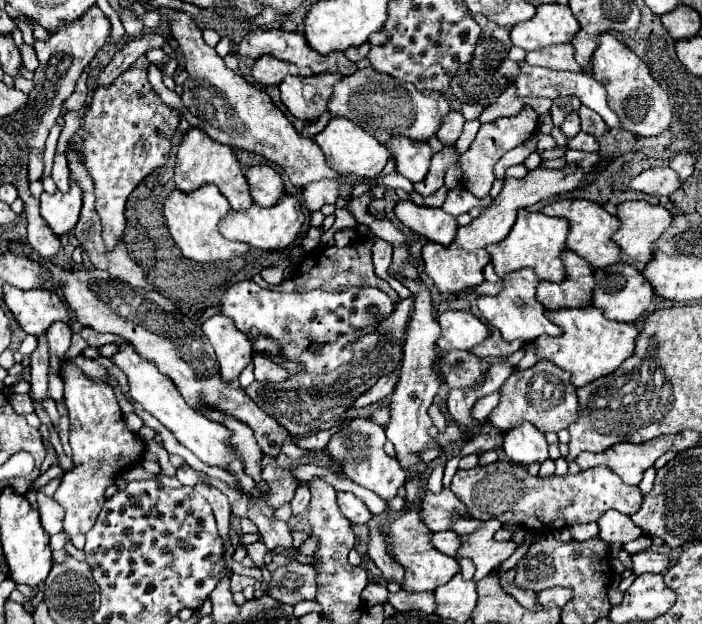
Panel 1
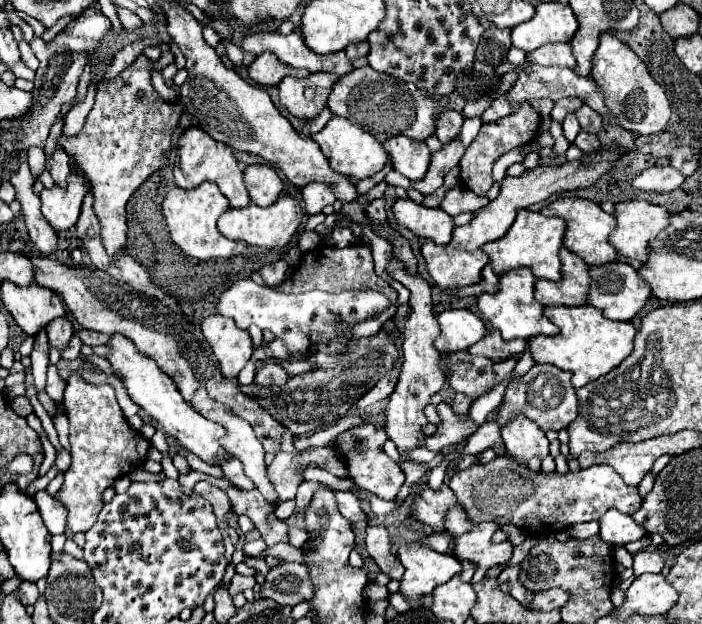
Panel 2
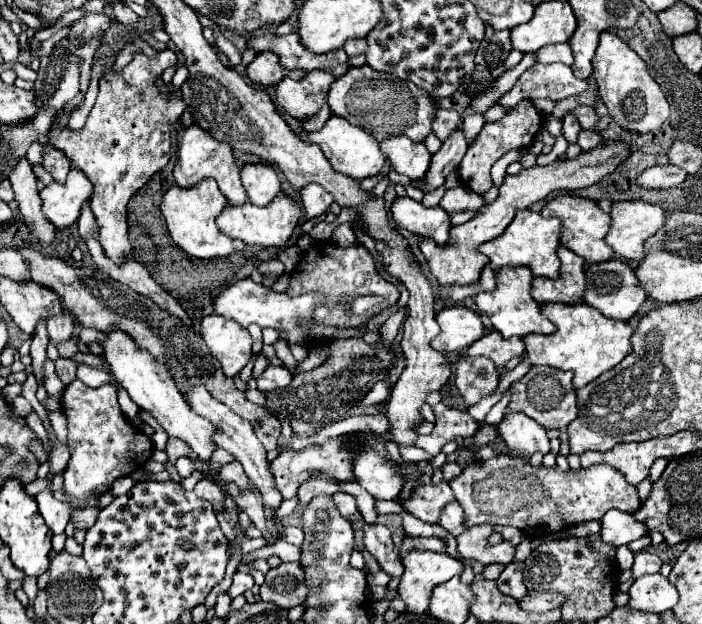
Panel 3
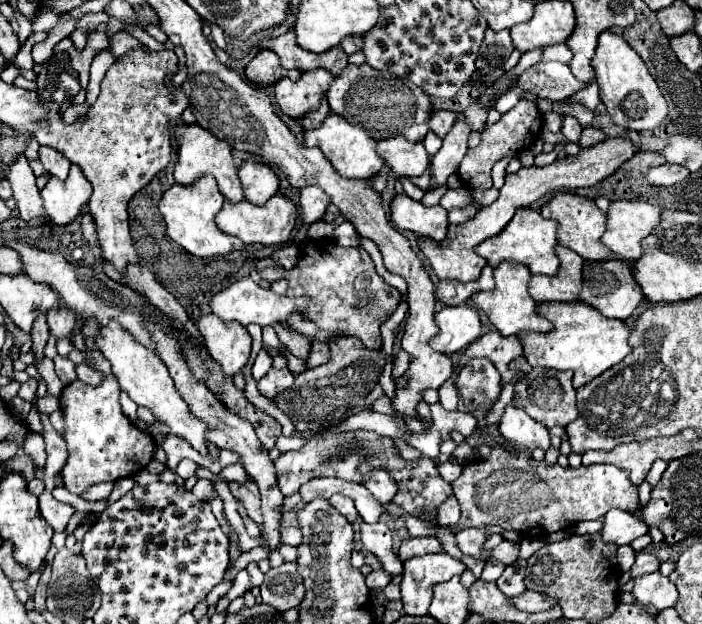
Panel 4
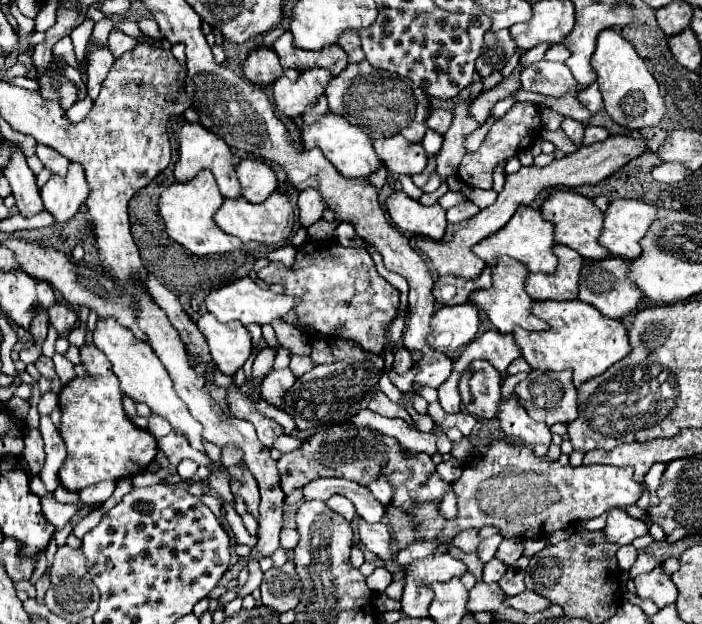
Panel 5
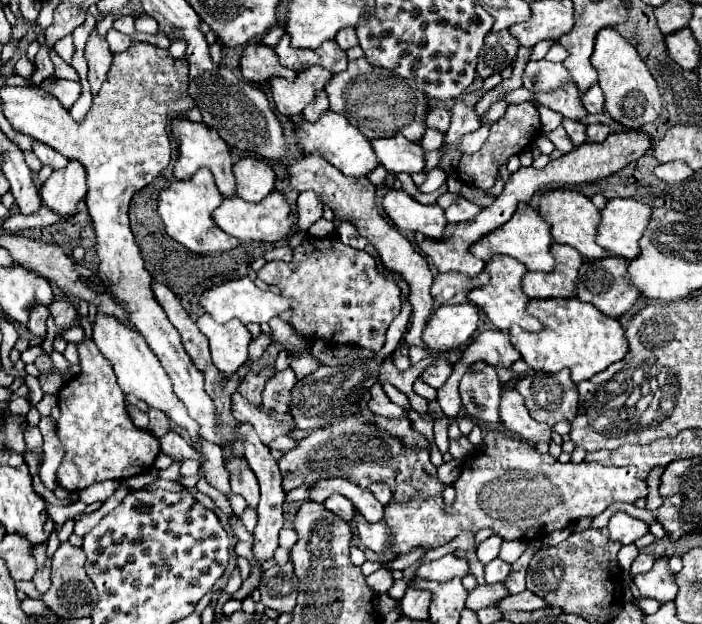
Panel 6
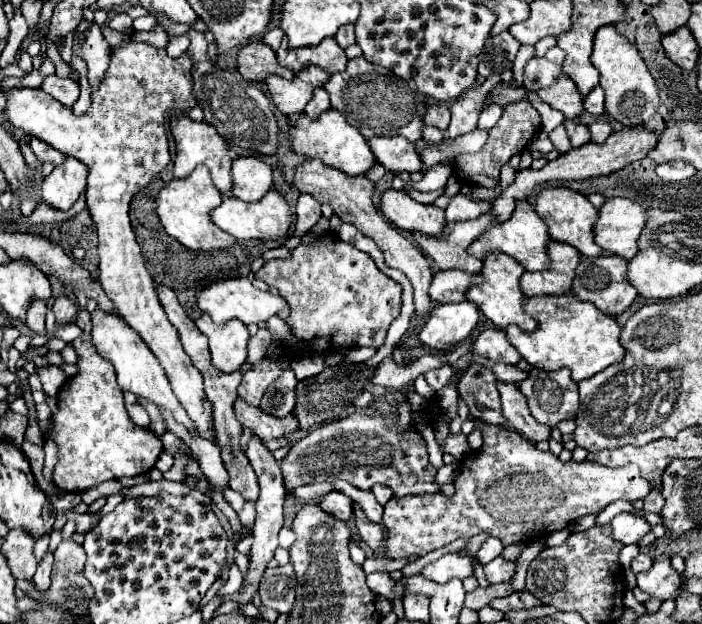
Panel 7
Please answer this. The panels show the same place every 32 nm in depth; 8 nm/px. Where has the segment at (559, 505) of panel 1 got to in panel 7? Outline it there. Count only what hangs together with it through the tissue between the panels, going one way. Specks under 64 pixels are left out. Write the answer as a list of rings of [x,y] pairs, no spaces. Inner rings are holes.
[[[476,420],[476,426],[482,430],[484,444],[480,450],[472,452],[468,458],[462,460],[460,474],[454,480],[456,494],[448,499],[443,493],[418,494],[404,496],[404,500],[392,498],[384,506],[384,526],[388,532],[388,540],[384,552],[390,558],[406,558],[406,556],[424,556],[430,550],[442,548],[460,536],[474,536],[480,532],[488,532],[502,540],[502,544],[512,542],[528,542],[536,536],[546,536],[554,530],[562,530],[570,526],[580,516],[586,514],[600,514],[608,504],[616,500],[634,502],[646,498],[650,492],[650,482],[640,476],[636,464],[628,464],[624,468],[608,468],[596,462],[560,462],[552,452],[540,452],[528,440],[516,436],[516,432],[508,432],[502,426],[490,426]]]

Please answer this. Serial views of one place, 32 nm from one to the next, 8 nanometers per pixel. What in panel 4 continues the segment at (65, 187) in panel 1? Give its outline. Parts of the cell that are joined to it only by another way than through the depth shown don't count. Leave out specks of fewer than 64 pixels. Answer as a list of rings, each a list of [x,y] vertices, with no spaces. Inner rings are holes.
[[[40,146],[40,162],[44,164],[46,172],[52,174],[58,180],[64,180],[68,176],[68,168],[70,162],[68,158],[64,158],[58,150],[50,148],[50,146]]]

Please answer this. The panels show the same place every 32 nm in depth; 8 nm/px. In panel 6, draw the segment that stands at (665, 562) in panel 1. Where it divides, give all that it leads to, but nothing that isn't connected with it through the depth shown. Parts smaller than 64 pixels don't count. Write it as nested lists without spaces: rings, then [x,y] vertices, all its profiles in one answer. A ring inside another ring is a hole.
[[[640,552],[640,554],[638,554],[638,558],[634,560],[632,568],[630,568],[632,576],[638,576],[640,572],[650,572],[650,570],[652,570],[652,566],[654,566],[654,562],[656,562],[656,560],[654,560],[650,554]]]

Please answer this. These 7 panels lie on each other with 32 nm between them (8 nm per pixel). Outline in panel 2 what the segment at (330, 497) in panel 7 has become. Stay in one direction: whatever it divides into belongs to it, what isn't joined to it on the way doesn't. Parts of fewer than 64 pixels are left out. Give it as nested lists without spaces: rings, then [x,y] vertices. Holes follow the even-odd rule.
[[[336,492],[336,502],[338,502],[338,508],[342,512],[342,516],[346,520],[350,520],[352,524],[356,522],[366,522],[366,512],[358,500],[358,496],[354,496],[352,492]]]

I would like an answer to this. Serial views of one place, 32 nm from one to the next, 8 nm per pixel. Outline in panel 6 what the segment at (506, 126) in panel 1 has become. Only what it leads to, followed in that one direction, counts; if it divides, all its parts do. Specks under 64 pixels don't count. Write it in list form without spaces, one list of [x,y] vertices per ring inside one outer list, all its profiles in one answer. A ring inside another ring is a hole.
[[[522,102],[522,104],[510,104],[508,112],[490,128],[490,136],[484,142],[484,146],[476,152],[476,154],[464,154],[458,168],[456,168],[456,176],[470,186],[476,186],[480,190],[488,190],[494,186],[494,178],[498,168],[514,154],[522,152],[526,146],[530,146],[532,140],[536,140],[536,136],[540,134],[542,124],[540,124],[540,114],[536,110],[536,106],[532,102]]]

